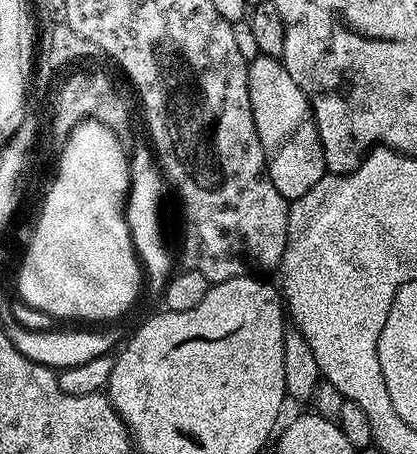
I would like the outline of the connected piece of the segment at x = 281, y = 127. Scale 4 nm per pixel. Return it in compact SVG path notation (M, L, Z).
M259 55L249 61L249 97L255 130L265 151L265 163L275 190L290 202L303 198L303 194L308 194L326 177L323 150L311 110L278 57Z

